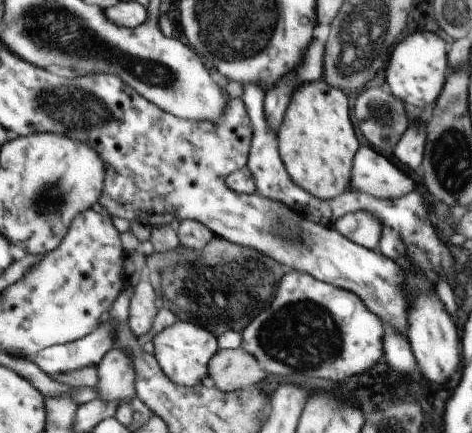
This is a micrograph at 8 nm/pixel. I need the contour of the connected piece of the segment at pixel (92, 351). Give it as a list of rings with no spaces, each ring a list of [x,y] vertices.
[[[128,285],[122,290],[122,293],[119,293],[119,297],[115,299],[112,309],[94,332],[89,333],[89,335],[83,337],[82,340],[47,347],[46,349],[43,349],[42,352],[35,355],[35,358],[32,359],[33,362],[51,378],[84,367],[97,366],[99,361],[105,356],[105,353],[113,348],[113,341],[115,341],[115,337],[113,337],[115,323],[127,323],[129,303],[133,291],[134,289]]]

